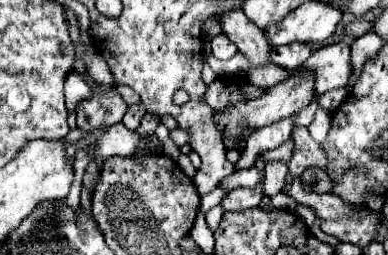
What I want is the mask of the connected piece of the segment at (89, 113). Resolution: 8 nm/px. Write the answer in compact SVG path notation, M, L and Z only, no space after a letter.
M98 87L92 99L78 103L76 115L86 115L84 121L78 123L78 127L88 133L92 133L94 129L106 129L114 123L120 123L126 109L128 105L114 91L114 87Z

